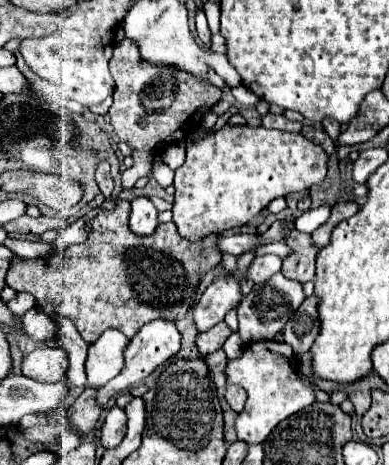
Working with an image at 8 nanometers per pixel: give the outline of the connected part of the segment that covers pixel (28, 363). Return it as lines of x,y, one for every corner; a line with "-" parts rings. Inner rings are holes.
35,349
33,353
25,355
25,359
21,363
23,375
37,379
37,381
43,381
43,383
57,383
63,375
49,375
49,369
55,369
55,373
67,371
69,359
43,359
41,351
43,349

